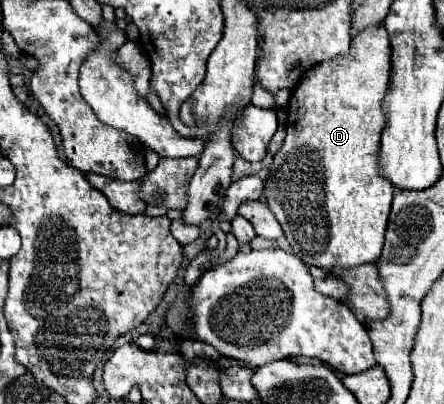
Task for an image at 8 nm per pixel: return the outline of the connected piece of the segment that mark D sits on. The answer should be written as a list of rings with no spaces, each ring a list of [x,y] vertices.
[[[383,25],[379,27],[369,27],[365,29],[363,33],[359,33],[353,43],[351,43],[351,49],[347,53],[347,57],[341,57],[341,61],[323,61],[321,65],[313,65],[313,69],[309,69],[305,73],[305,77],[299,81],[299,87],[291,93],[291,101],[287,105],[287,113],[289,113],[289,119],[285,123],[285,129],[287,129],[287,137],[285,137],[285,143],[281,147],[281,151],[273,157],[273,163],[269,167],[269,177],[265,181],[265,201],[267,201],[267,207],[273,211],[273,215],[277,217],[293,253],[303,261],[303,263],[309,263],[309,265],[315,265],[315,267],[321,267],[321,269],[331,269],[331,267],[343,267],[343,269],[349,269],[349,267],[357,267],[357,265],[363,265],[363,263],[375,263],[381,255],[381,249],[383,249],[383,239],[385,239],[385,229],[387,229],[387,217],[389,217],[389,209],[391,209],[391,199],[393,199],[393,193],[395,189],[389,185],[389,181],[385,181],[385,177],[381,177],[381,171],[377,169],[377,161],[379,161],[379,149],[381,149],[381,131],[385,127],[385,115],[383,115],[383,109],[381,109],[381,101],[387,93],[387,87],[389,87],[389,75],[391,73],[391,43],[389,43],[389,35],[385,33]]]

